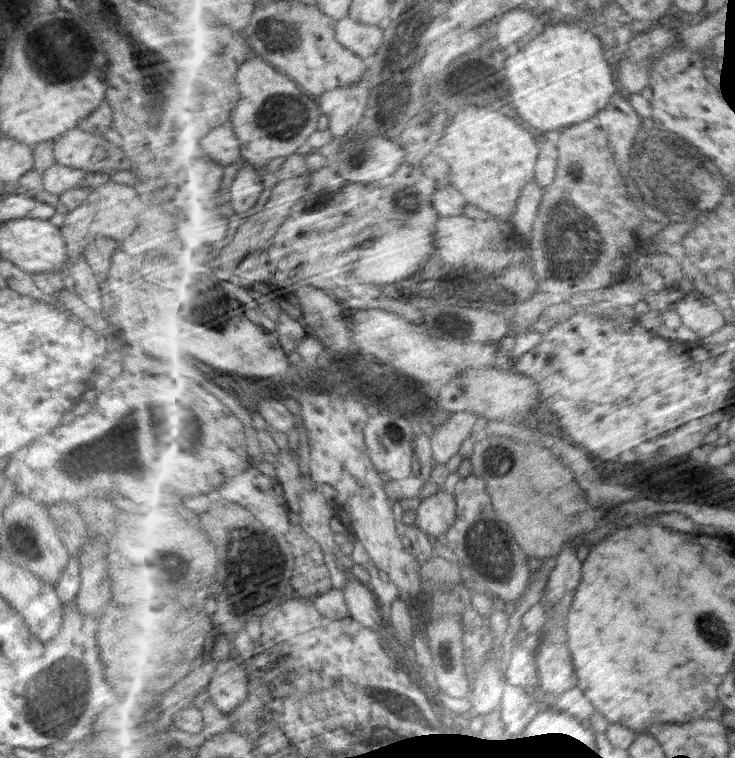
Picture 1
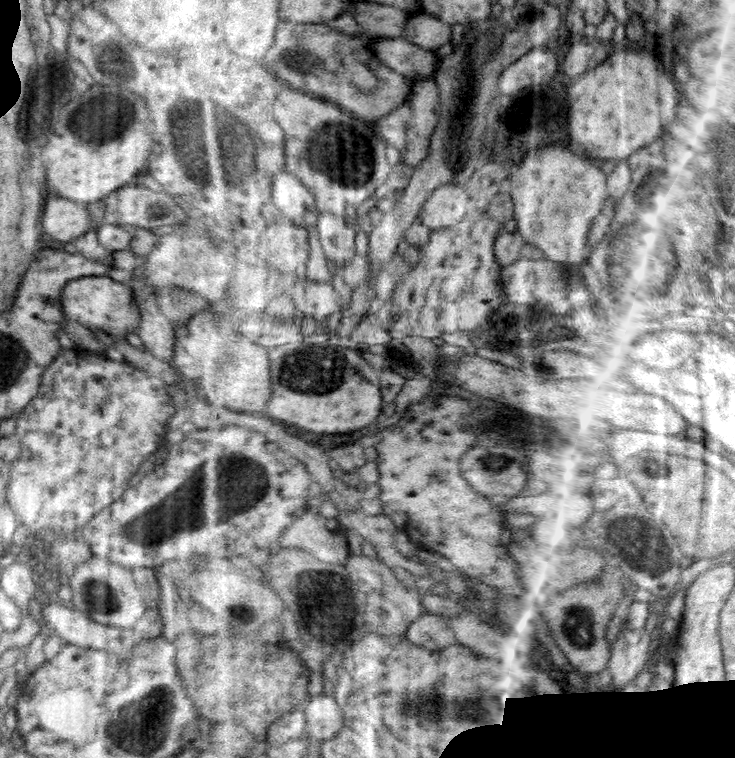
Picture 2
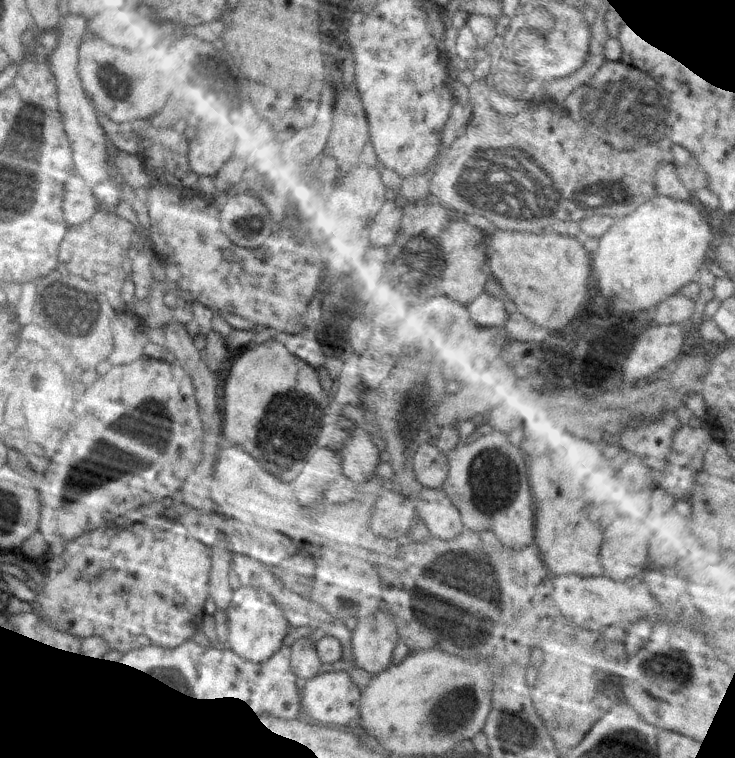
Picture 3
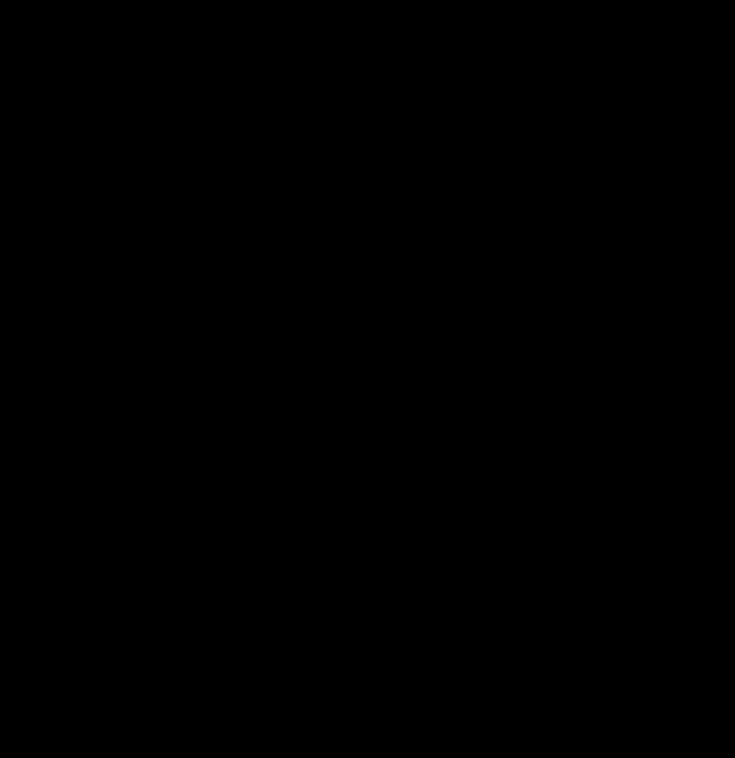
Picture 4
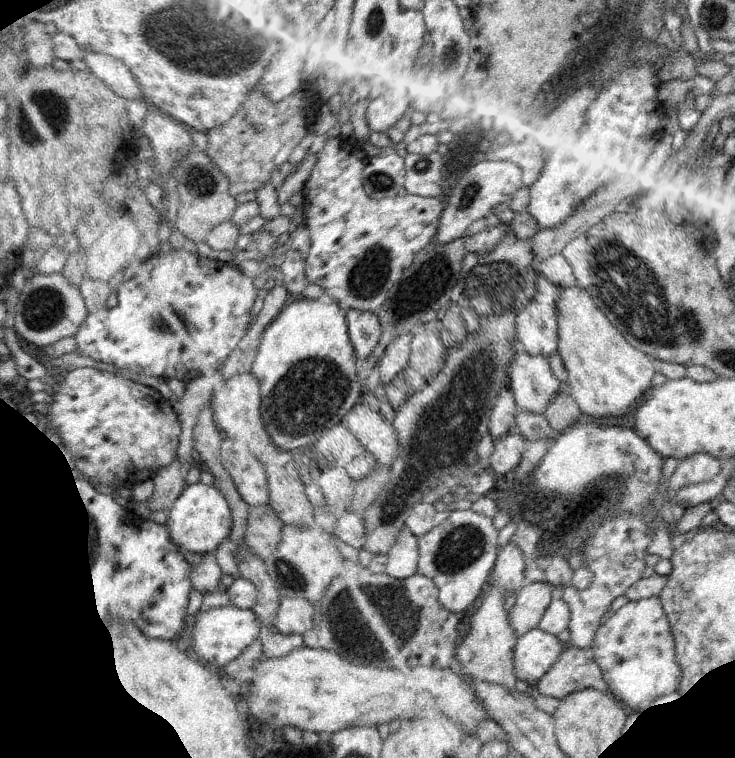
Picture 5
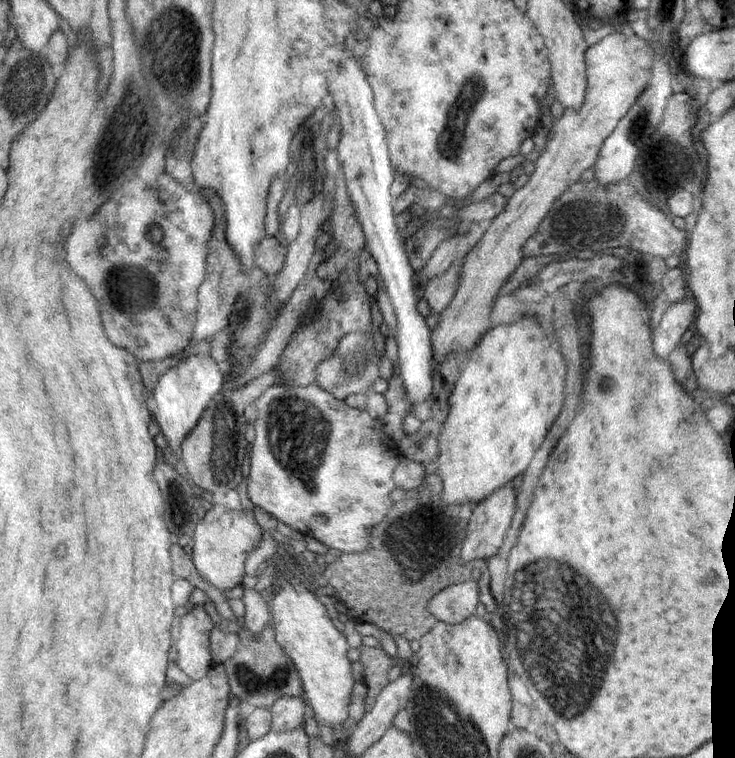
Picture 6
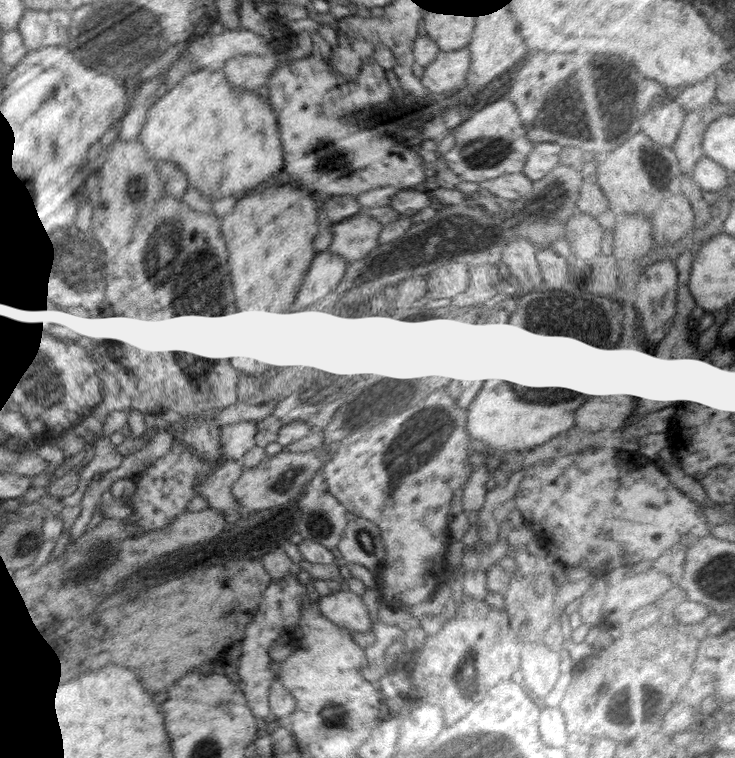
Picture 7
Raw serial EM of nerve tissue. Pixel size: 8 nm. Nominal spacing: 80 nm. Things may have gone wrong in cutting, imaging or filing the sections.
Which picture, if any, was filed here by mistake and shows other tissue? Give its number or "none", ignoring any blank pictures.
6

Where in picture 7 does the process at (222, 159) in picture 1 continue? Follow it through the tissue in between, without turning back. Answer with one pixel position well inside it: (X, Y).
(543, 156)

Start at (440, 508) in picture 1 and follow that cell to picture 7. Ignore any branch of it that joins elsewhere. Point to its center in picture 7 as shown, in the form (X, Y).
(346, 610)

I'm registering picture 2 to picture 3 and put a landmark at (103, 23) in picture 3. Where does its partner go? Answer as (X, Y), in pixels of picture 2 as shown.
(627, 660)

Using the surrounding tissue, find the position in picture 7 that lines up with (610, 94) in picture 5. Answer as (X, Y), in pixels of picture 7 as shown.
(147, 534)

